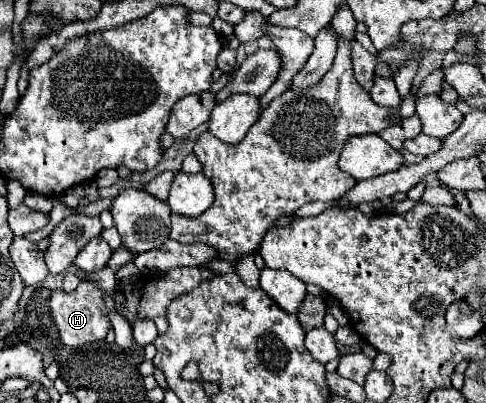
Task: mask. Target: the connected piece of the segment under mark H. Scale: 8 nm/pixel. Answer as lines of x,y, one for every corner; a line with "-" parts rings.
81,282
73,292
65,292
61,288
51,290
49,310
51,310
51,320
59,332
59,340
71,348
79,348
93,340
103,340
107,330
111,328
107,310
103,306
103,294
99,288
95,288
89,282

